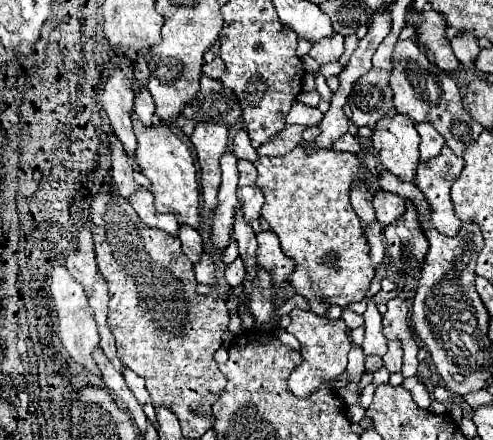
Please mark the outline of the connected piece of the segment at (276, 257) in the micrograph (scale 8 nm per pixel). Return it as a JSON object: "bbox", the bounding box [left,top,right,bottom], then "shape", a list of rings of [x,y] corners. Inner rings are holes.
{"bbox":[256,231,294,285],"shape":[[[260,231],[256,235],[256,241],[258,241],[258,249],[256,249],[258,265],[270,271],[276,285],[282,285],[284,281],[288,281],[288,275],[294,269],[294,263],[280,249],[278,235],[274,231]]]}

